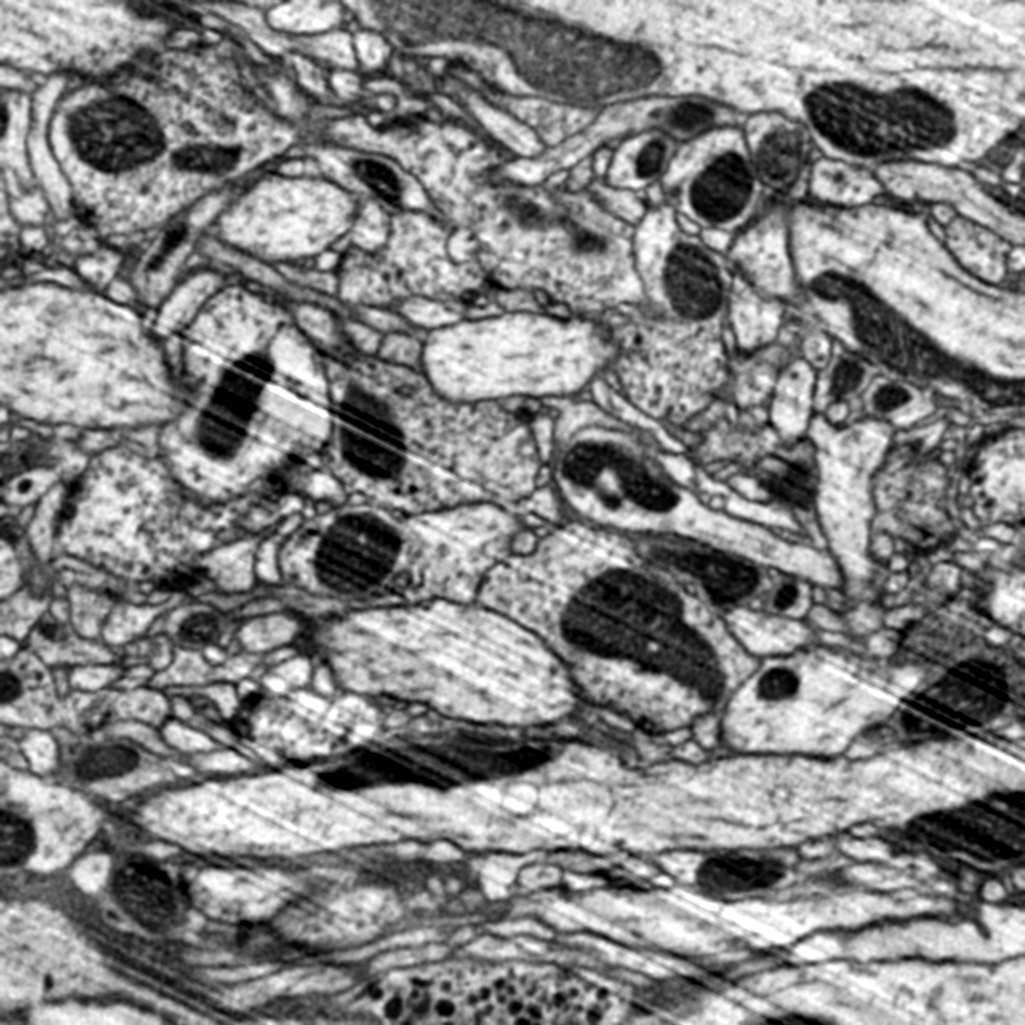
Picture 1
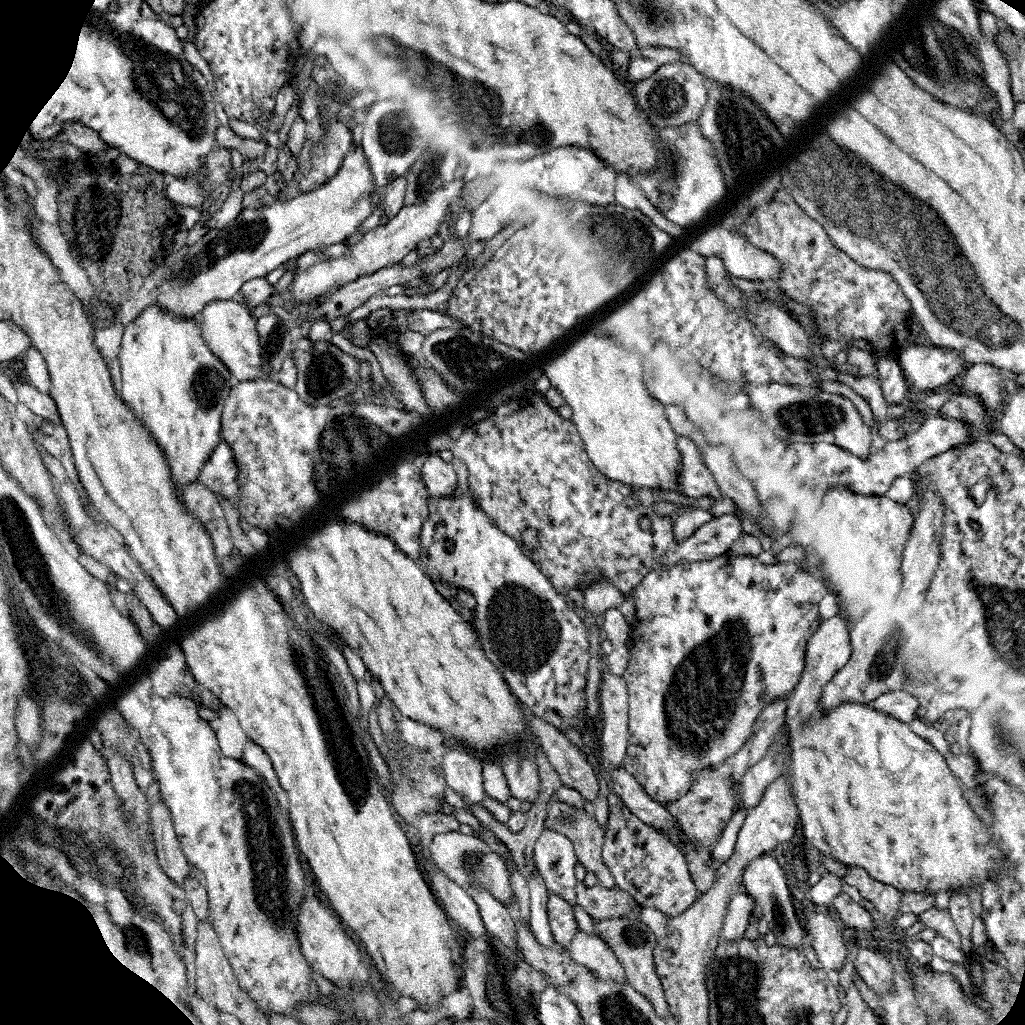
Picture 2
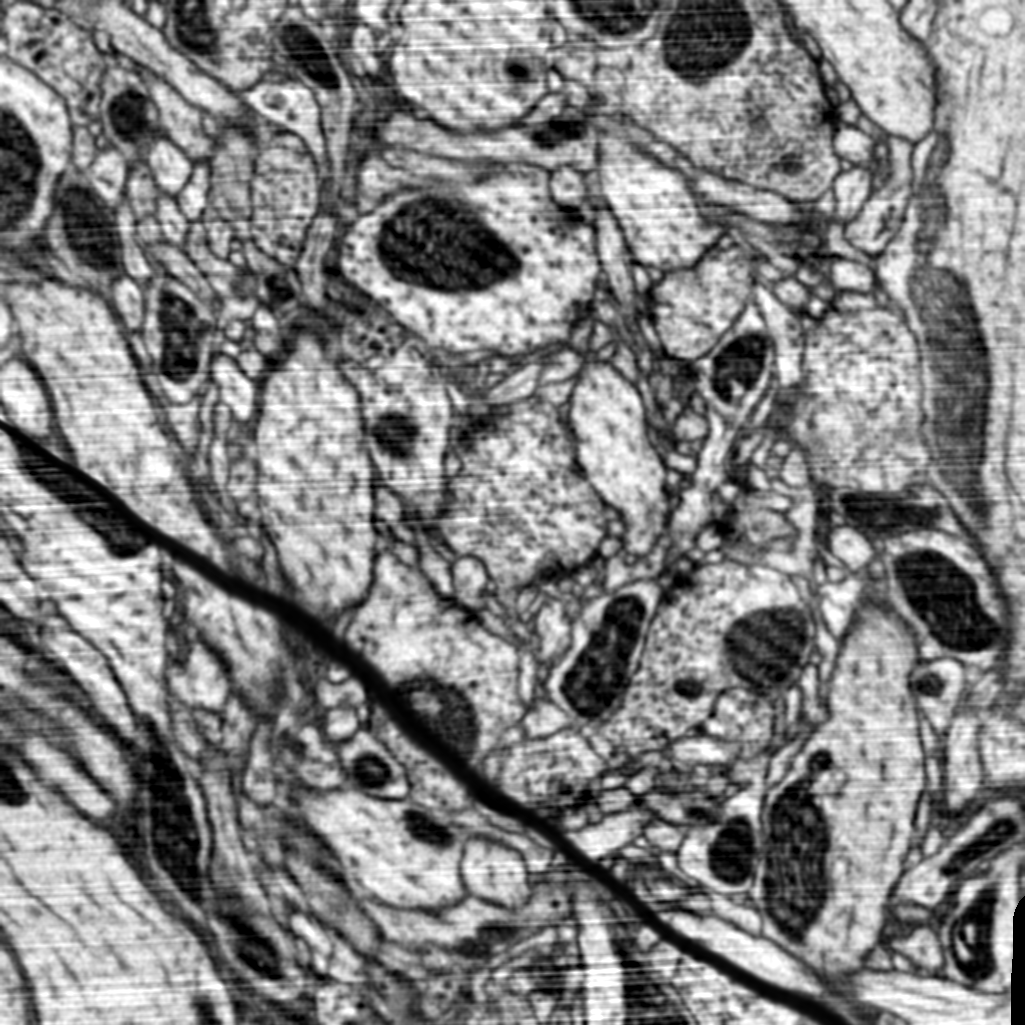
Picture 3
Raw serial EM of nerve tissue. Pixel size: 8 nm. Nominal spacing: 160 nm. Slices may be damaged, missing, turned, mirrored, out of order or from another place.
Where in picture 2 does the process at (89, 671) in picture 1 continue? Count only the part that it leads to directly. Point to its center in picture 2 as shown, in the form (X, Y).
(594, 953)

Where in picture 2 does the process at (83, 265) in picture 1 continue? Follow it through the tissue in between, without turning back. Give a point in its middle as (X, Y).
(900, 701)

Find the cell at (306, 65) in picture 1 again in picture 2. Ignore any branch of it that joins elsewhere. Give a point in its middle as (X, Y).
(809, 471)

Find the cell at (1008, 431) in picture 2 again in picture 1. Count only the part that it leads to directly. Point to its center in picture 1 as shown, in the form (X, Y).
(306, 12)

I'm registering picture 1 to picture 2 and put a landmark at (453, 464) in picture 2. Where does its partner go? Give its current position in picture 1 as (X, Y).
(517, 520)

